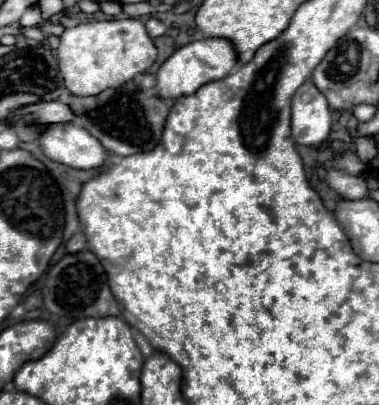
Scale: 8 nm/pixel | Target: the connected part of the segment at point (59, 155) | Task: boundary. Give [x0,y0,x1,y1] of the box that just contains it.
[41,123,107,169]

